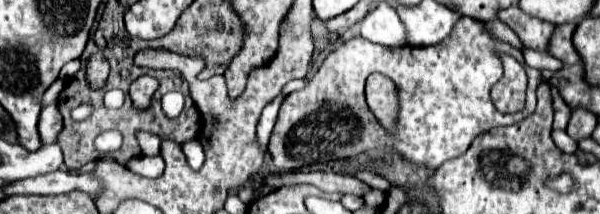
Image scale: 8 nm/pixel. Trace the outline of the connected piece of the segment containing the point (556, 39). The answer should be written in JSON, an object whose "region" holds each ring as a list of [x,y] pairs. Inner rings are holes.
{"region":[[[558,24],[556,34],[552,34],[552,42],[548,42],[548,54],[558,58],[564,66],[568,64],[580,64],[580,56],[576,54],[572,46],[572,34],[576,30],[576,24]]]}

